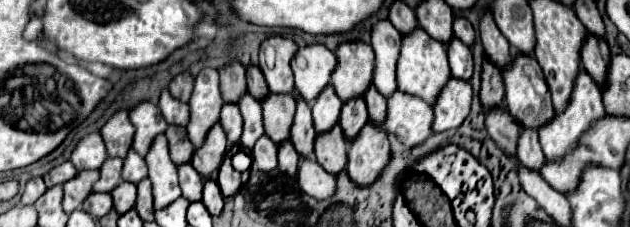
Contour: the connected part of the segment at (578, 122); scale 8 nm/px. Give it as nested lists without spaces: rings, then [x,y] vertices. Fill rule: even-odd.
[[[581,71],[577,81],[575,81],[567,109],[563,113],[555,115],[555,119],[551,123],[547,123],[539,129],[539,141],[541,141],[545,157],[549,161],[553,161],[553,159],[561,159],[561,157],[569,155],[579,145],[581,137],[585,135],[585,129],[591,129],[591,125],[605,115],[607,115],[607,111],[605,111],[603,101],[601,101],[601,89],[595,85],[595,81],[591,79],[591,75],[587,71]]]

